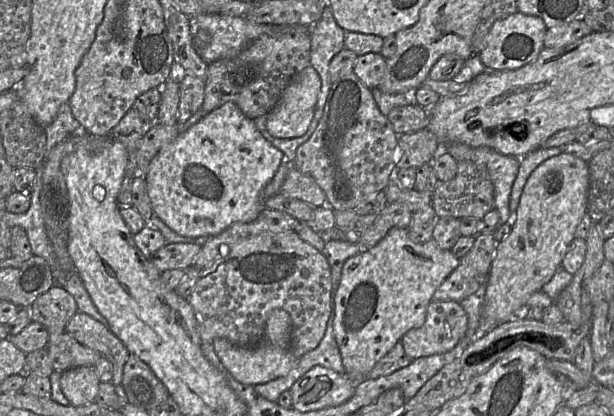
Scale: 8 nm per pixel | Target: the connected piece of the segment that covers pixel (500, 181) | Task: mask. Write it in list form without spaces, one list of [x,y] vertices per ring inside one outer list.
[[[457,142],[448,144],[444,150],[457,161],[467,160],[485,167],[494,186],[494,209],[499,214],[499,225],[505,224],[510,215],[510,193],[518,173],[520,159],[488,147],[473,148]]]

